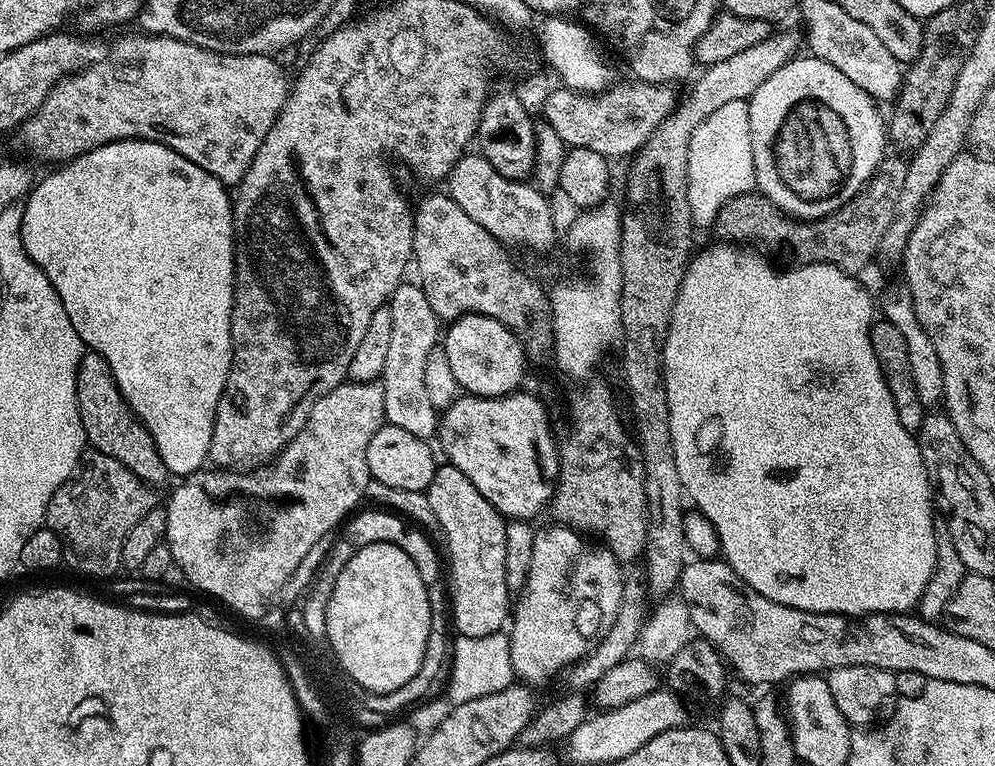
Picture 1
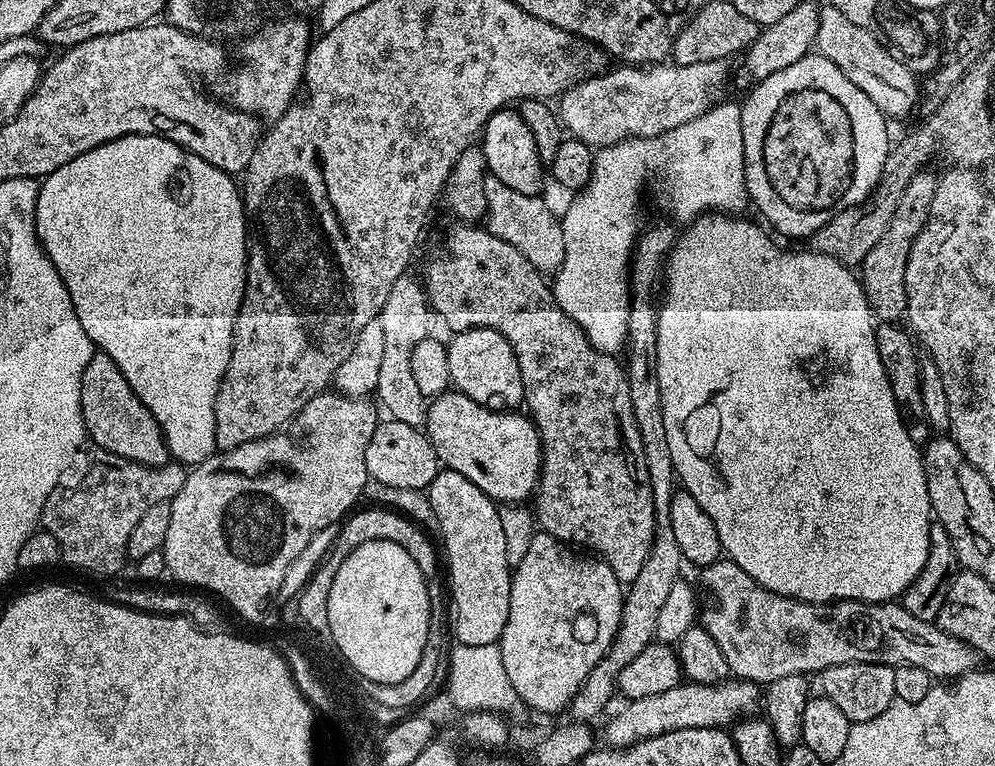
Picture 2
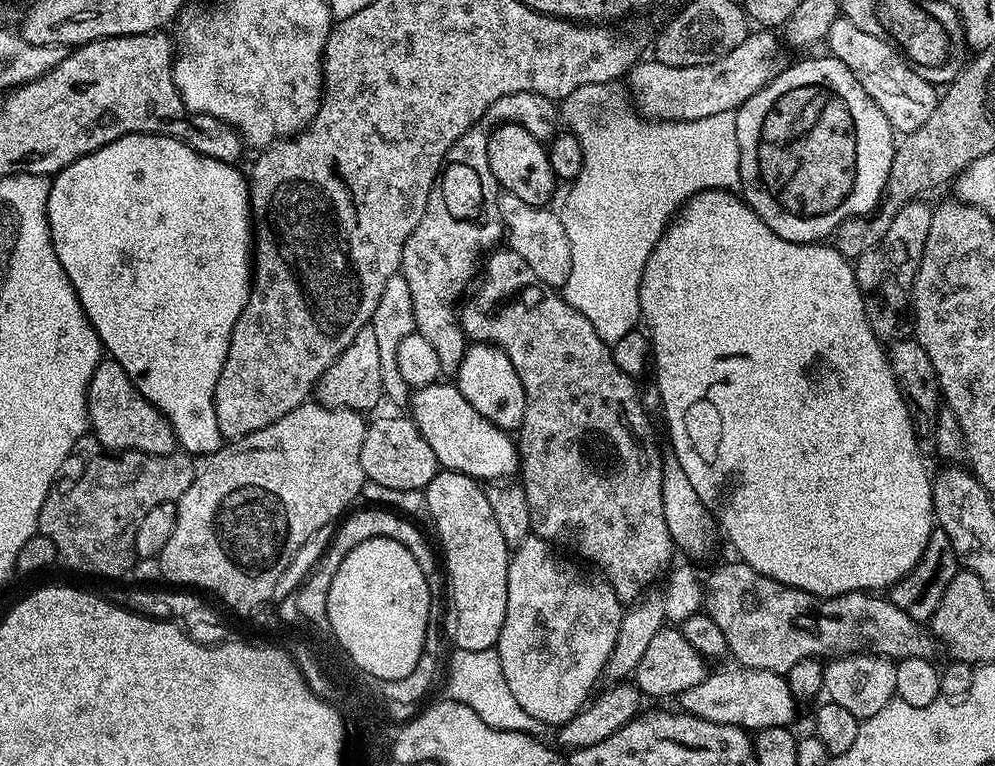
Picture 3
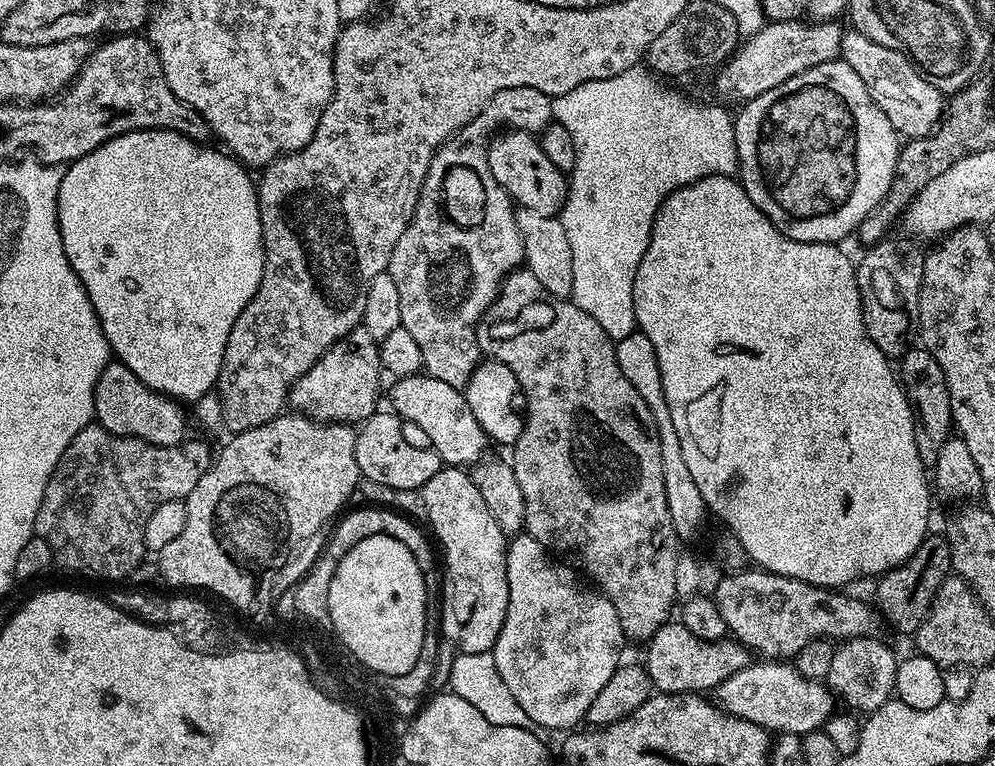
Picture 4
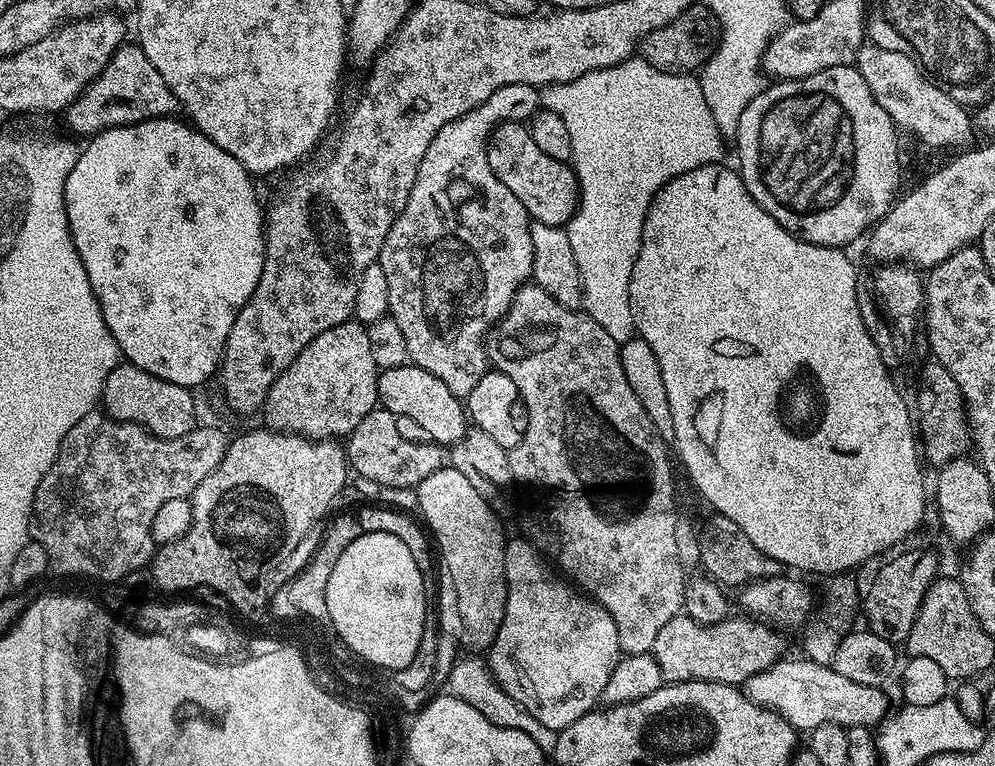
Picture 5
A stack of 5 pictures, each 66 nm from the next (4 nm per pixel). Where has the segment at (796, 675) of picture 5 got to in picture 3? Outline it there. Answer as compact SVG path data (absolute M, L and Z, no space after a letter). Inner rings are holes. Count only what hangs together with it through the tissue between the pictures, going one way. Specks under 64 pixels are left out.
M731 667L725 672L713 671L705 680L698 682L698 686L681 692L679 707L689 716L697 716L706 722L729 724L745 730L783 728L793 723L791 720L796 716L797 705L787 679L781 673Z

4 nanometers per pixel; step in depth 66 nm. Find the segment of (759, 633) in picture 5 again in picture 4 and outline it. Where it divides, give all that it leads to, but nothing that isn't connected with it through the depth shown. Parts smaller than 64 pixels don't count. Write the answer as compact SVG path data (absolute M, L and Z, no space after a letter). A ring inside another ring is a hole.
M681 622L663 624L652 639L647 641L648 653L642 659L642 666L648 672L653 689L657 693L673 696L690 692L708 694L717 688L730 674L738 674L750 663L750 653L739 640L725 638L718 641L704 641L692 636Z

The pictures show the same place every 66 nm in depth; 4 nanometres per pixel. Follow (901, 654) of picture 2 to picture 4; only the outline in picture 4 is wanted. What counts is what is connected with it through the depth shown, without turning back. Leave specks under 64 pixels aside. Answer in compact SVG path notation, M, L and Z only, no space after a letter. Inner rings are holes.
M741 570L731 574L721 575L721 580L716 584L714 599L718 613L726 622L729 633L739 640L749 653L758 655L768 662L788 662L802 650L804 646L810 646L815 640L827 640L829 642L843 642L853 640L856 636L877 635L882 628L882 620L877 609L871 603L863 604L852 596L843 596L840 590L819 588L813 584L802 582L798 578L786 578L782 574L752 570Z

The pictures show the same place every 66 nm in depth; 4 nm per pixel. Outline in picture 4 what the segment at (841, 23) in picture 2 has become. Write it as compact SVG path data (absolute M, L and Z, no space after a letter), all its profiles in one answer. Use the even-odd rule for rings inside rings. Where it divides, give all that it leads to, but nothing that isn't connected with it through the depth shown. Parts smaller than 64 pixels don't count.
M853 28L845 31L840 56L865 83L866 90L886 118L890 119L897 135L909 140L928 136L935 131L946 108L944 94L926 82L908 58L896 50L870 41Z

